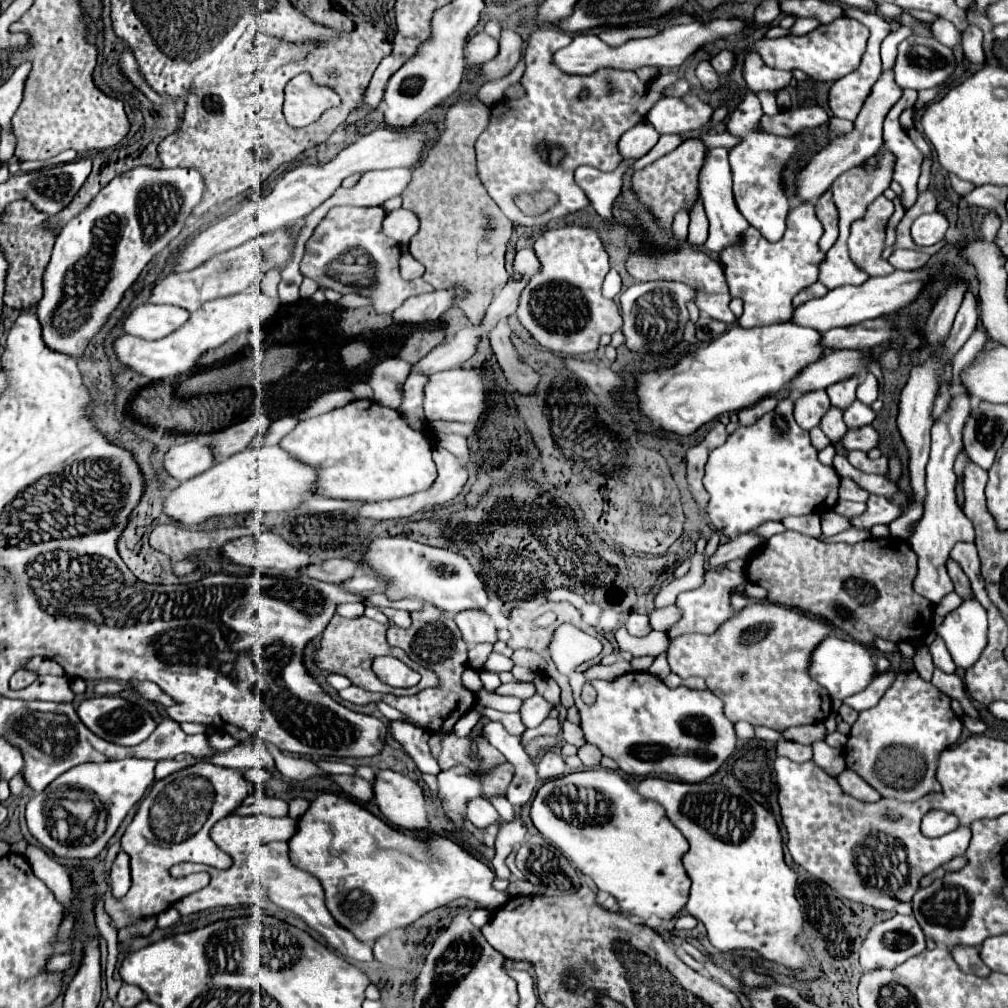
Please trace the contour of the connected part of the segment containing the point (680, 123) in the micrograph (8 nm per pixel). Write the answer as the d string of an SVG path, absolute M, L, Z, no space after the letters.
M685 95L681 99L665 97L659 99L655 107L647 113L647 121L655 127L659 135L685 135L689 131L701 129L709 121L711 113L713 109L695 95Z

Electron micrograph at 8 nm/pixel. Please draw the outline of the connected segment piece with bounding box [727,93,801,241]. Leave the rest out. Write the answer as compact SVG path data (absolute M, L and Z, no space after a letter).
M745 93L737 107L729 113L727 133L741 139L729 149L729 163L733 171L733 195L741 215L759 229L767 241L779 241L785 233L785 217L789 211L789 199L783 187L783 169L799 153L799 137L781 137L761 129L759 121L763 117L759 99L755 93Z

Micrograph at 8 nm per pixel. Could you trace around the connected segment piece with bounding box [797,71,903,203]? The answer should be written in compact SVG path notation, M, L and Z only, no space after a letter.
M885 71L881 73L881 77L877 79L877 83L873 85L867 101L863 103L863 109L859 111L857 119L853 121L853 129L851 133L847 133L847 137L835 137L835 141L831 141L825 149L821 149L811 161L809 165L799 173L797 177L797 193L803 201L811 201L815 203L829 187L831 183L845 173L847 169L863 163L867 157L873 157L879 149L879 145L883 145L881 141L881 129L883 129L883 119L887 115L887 111L899 101L901 97L901 89L897 87L895 79L893 79L893 71Z

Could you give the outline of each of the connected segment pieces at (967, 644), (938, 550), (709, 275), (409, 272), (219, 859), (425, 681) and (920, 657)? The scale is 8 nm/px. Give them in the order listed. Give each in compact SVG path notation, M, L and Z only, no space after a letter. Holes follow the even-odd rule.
M971 595L971 599L963 599L955 611L945 615L935 633L943 637L955 665L969 669L987 645L987 613Z
M959 391L955 395L955 401L951 401L951 409L947 409L947 413L943 413L943 417L939 417L939 421L933 423L931 455L929 455L927 475L925 475L925 487L927 487L927 497L925 497L925 505L923 505L925 513L921 517L915 533L909 539L909 545L913 547L913 551L919 557L919 573L913 581L913 587L919 595L923 595L935 603L939 603L947 593L953 591L951 579L945 569L945 561L949 557L951 547L955 545L955 541L975 541L973 525L955 501L957 475L953 471L955 457L959 455L959 451L963 451L961 431L963 431L963 423L971 411L969 403L971 403L971 397L967 397L965 391Z
M689 247L689 249L681 249L675 253L667 253L667 255L655 255L655 257L631 255L625 265L627 265L629 275L633 275L637 281L679 281L679 283L691 285L691 289L695 289L697 307L701 313L705 313L711 319L723 321L727 325L735 323L735 315L729 309L731 295L727 291L727 283L723 277L721 263L711 259L707 253Z
M407 251L401 253L399 269L401 269L401 277L403 279L417 279L417 277L423 275L423 265L417 259L413 259L413 255L407 253Z
M197 763L173 773L171 783L159 793L151 807L153 833L165 841L171 841L171 867L175 863L193 861L213 865L217 869L227 869L231 865L231 857L213 845L209 839L209 829L215 821L237 809L253 791L253 783L249 783L241 771L217 767L211 763Z
M335 615L327 629L323 631L323 637L321 637L321 647L319 651L315 653L315 661L321 669L327 669L327 671L333 671L333 673L343 673L347 675L353 685L359 685L363 689L369 689L369 691L383 691L383 693L393 693L393 695L413 695L417 691L421 691L425 688L435 687L438 685L439 680L435 673L415 661L411 661L407 657L407 653L403 653L403 649L399 647L391 647L387 643L387 625L385 623L377 623L369 617L357 617L357 619L345 619L345 617L339 617ZM377 655L393 655L393 657L399 657L403 663L407 663L409 667L417 669L421 673L422 679L415 687L409 687L409 689L395 689L395 687L389 687L387 683L383 683L371 669L371 663Z
M927 647L923 649L917 649L917 655L913 658L914 669L925 679L925 681L931 681L931 673L933 673L933 661L931 661L931 655L927 651Z

